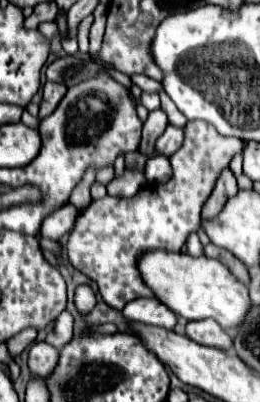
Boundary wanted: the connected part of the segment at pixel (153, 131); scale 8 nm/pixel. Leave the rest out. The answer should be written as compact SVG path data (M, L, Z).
M163 109L151 111L147 121L143 123L143 139L141 139L139 151L151 155L153 153L153 141L167 129L167 125L169 125L169 119L167 119L167 113Z

